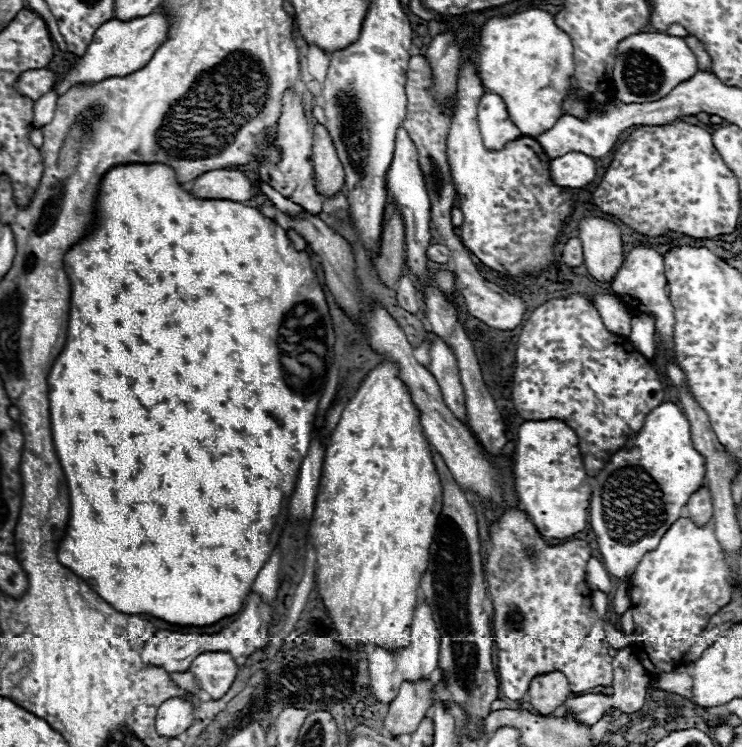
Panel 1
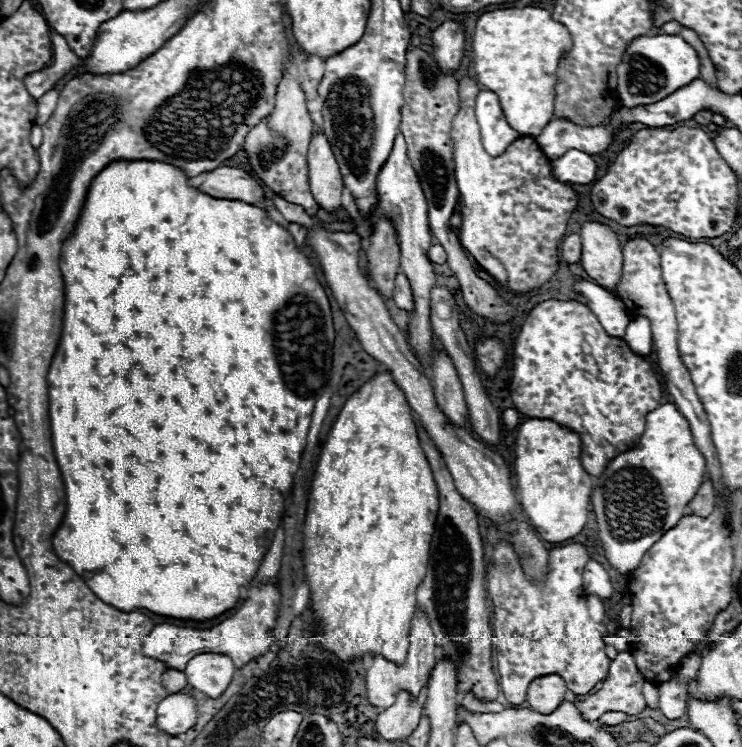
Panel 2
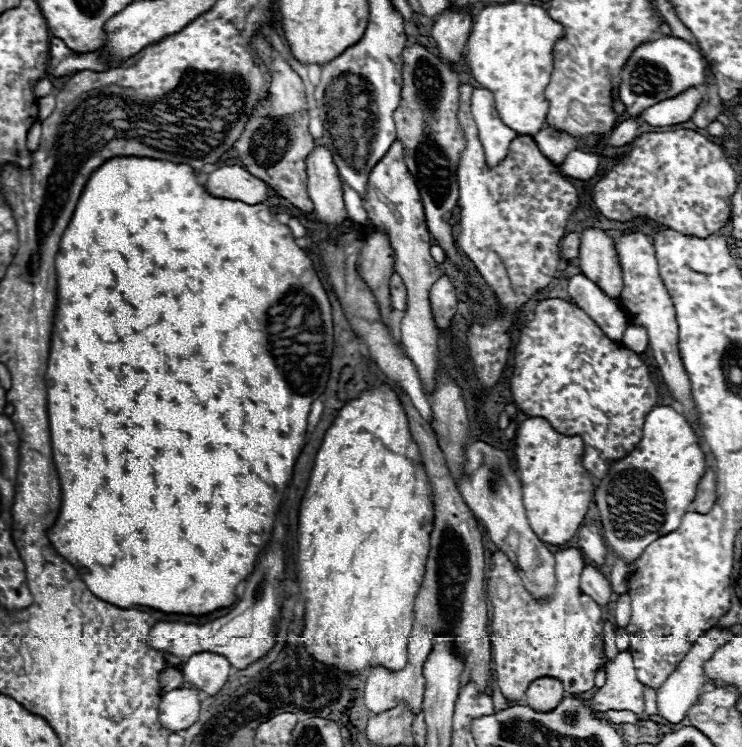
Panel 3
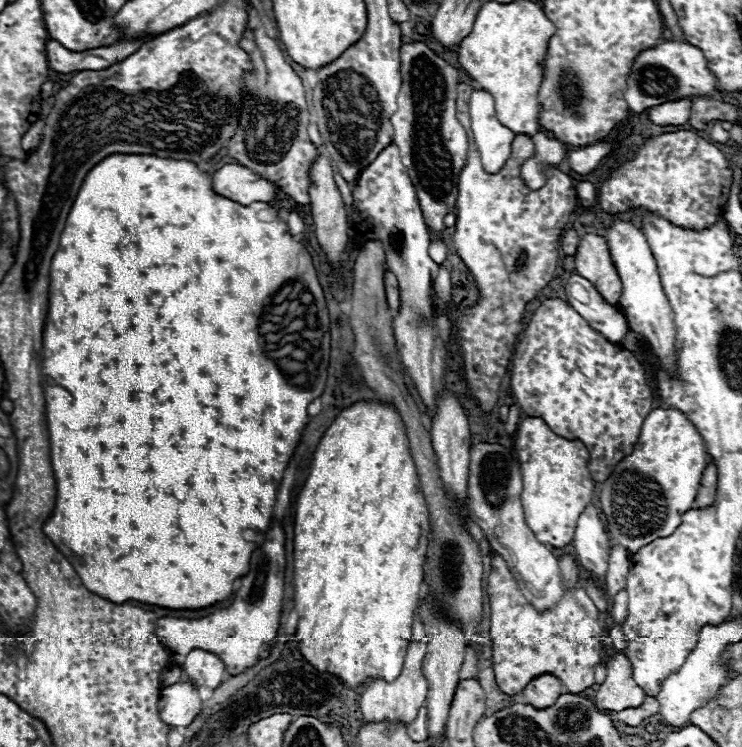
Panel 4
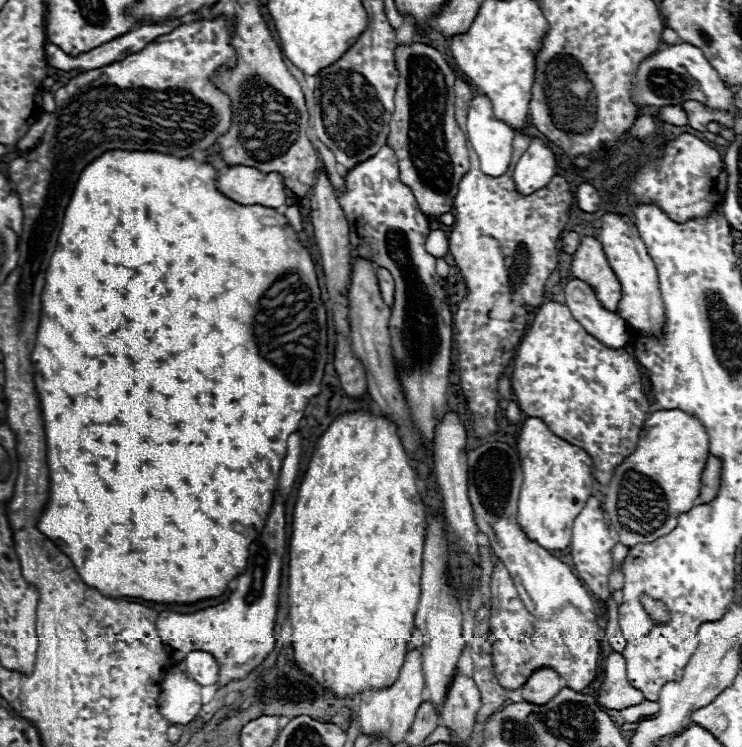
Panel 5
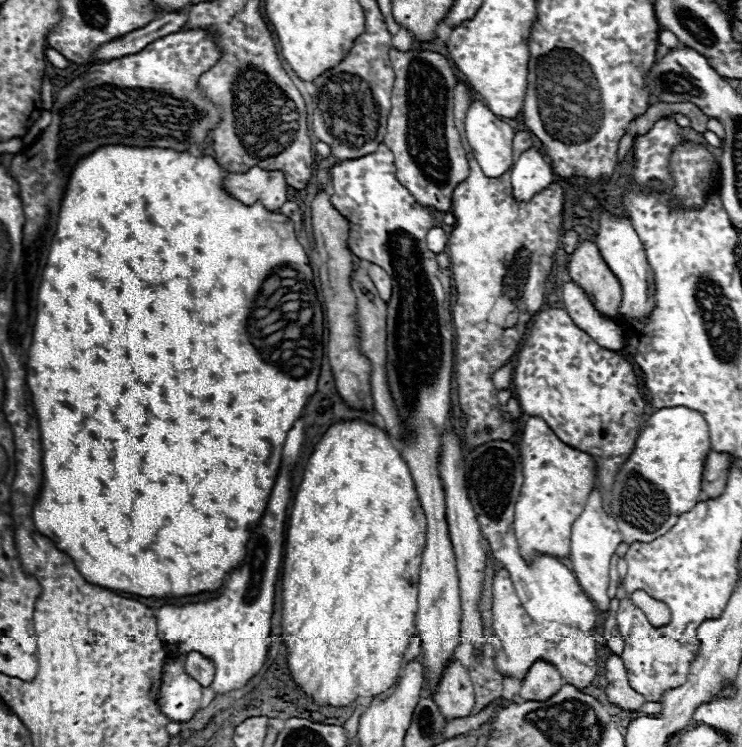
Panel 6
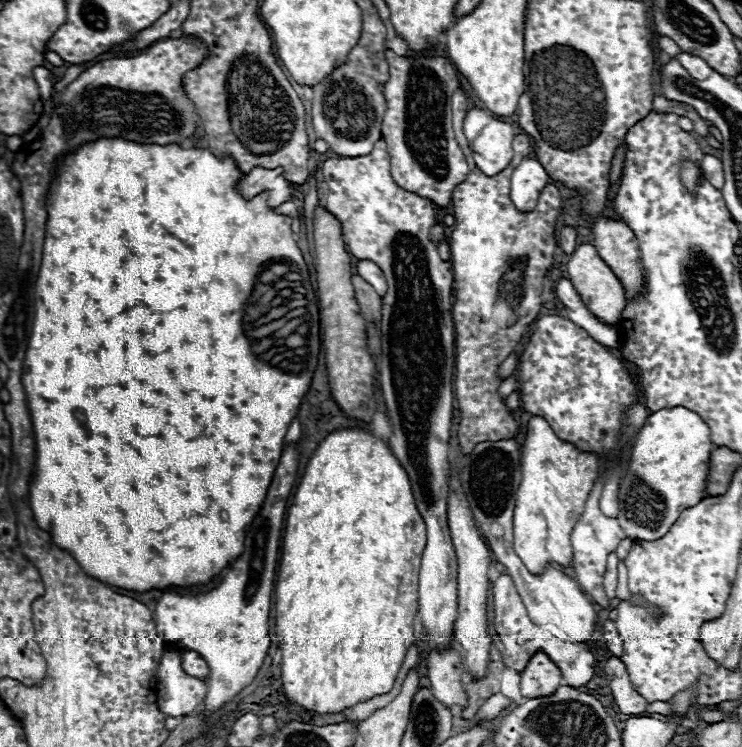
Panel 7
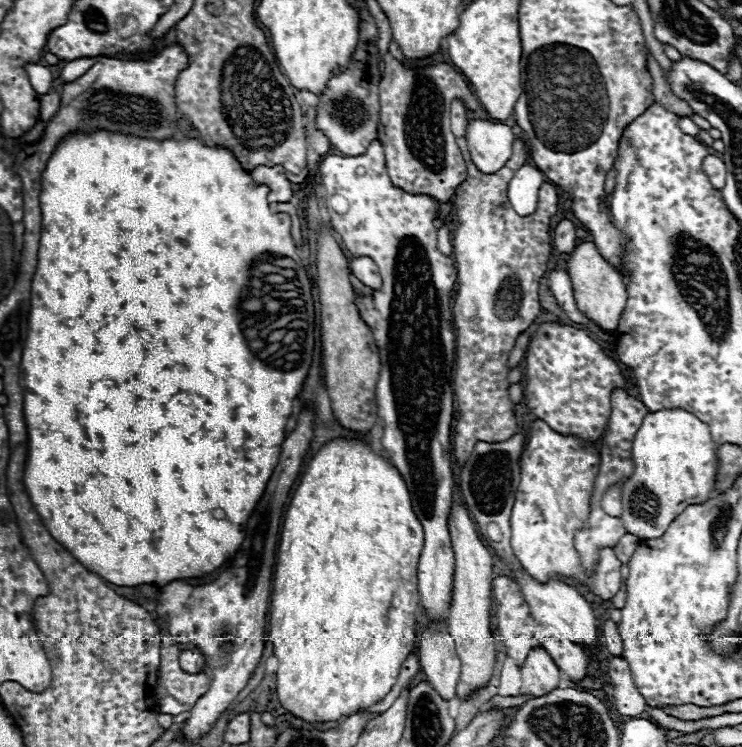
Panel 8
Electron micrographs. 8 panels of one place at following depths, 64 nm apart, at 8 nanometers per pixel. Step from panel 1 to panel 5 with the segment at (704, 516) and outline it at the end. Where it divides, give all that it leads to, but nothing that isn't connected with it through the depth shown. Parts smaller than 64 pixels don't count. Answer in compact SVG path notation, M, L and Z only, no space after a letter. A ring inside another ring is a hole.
M710 456L702 474L702 488L700 488L700 496L698 500L702 504L710 502L718 490L720 490L720 468L722 468L722 460L716 456Z

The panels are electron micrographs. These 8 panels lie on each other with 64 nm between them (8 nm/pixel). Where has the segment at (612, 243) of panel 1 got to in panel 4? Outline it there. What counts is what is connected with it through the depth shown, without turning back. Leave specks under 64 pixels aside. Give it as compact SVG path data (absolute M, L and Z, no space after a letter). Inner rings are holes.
M584 234L574 254L574 266L576 266L576 274L592 282L608 304L612 306L618 304L622 294L622 282L612 264L604 236Z

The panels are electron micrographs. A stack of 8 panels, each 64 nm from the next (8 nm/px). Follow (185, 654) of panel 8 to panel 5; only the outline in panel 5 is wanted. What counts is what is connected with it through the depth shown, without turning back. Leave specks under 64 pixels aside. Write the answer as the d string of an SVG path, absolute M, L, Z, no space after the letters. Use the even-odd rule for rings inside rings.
M194 650L184 658L184 672L200 686L212 686L218 682L218 664L212 654Z

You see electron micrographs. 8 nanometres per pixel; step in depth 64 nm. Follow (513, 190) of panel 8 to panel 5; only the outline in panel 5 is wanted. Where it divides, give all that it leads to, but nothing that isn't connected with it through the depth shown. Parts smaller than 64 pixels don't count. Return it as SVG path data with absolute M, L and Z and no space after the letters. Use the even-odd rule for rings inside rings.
M534 138L530 148L518 160L512 178L516 180L516 190L524 196L546 188L548 180L556 174L554 152L540 138Z

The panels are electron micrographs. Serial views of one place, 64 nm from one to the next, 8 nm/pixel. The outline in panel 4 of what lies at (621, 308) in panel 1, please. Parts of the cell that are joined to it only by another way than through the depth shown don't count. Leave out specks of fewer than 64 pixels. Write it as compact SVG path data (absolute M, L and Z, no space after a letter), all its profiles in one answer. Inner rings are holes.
M572 274L566 284L566 302L588 320L590 328L596 328L608 342L622 344L628 334L628 322L624 320L624 314L610 306L598 290L582 276Z

